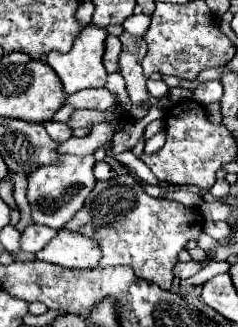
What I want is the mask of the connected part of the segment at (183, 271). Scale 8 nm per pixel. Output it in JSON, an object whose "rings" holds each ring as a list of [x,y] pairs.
{"rings":[[[198,261],[176,263],[176,267],[174,267],[174,275],[176,275],[176,277],[180,277],[180,279],[186,279],[186,277],[192,277],[192,275],[196,275],[200,269],[202,269],[202,265],[200,265]]]}

